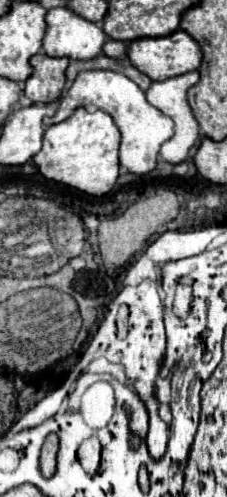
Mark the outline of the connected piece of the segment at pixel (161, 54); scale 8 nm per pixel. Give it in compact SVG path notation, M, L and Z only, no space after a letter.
M176 30L168 36L158 36L158 38L138 38L128 44L128 60L132 66L136 66L140 72L144 72L150 80L166 80L172 76L186 74L190 70L198 70L202 62L202 50L196 44L192 36L188 36L184 30Z

